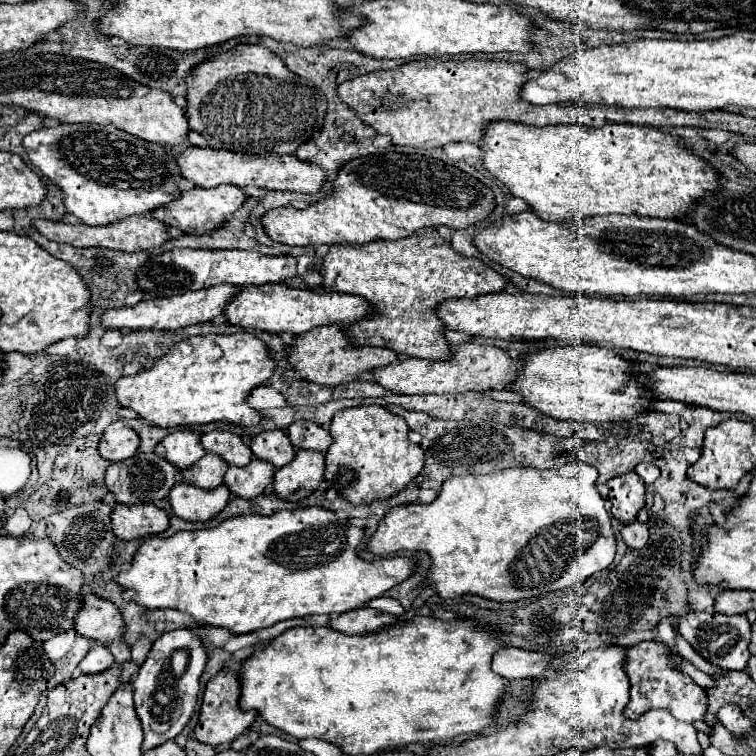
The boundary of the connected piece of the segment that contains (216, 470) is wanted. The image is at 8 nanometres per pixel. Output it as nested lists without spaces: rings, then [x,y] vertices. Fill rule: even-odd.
[[[204,454],[196,464],[182,470],[182,480],[186,484],[210,490],[210,488],[216,488],[222,484],[226,468],[228,468],[228,464],[222,458],[218,458],[214,454]]]

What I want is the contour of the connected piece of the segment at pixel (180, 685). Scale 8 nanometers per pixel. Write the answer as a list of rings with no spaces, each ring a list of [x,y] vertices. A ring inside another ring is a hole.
[[[178,628],[172,632],[164,632],[154,642],[154,646],[148,652],[138,674],[132,678],[136,714],[140,716],[142,728],[144,728],[142,750],[150,750],[166,740],[172,740],[184,730],[184,726],[188,724],[188,720],[196,708],[196,700],[198,700],[198,692],[200,692],[200,674],[202,674],[206,662],[208,662],[208,654],[202,644],[202,638],[192,628]],[[176,650],[184,650],[188,654],[186,670],[180,676],[172,668],[172,654]]]

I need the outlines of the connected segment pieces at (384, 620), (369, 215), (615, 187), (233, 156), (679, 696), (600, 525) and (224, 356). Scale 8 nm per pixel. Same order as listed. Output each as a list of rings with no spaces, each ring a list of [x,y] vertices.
[[[368,606],[328,618],[328,626],[344,634],[370,634],[380,630],[382,626],[388,626],[390,622],[396,622],[394,614],[384,614]]]
[[[384,152],[372,156],[360,156],[348,160],[340,166],[338,176],[334,180],[332,190],[326,198],[308,204],[304,210],[298,208],[274,208],[268,210],[260,224],[264,232],[274,240],[290,246],[308,246],[308,244],[366,244],[376,238],[404,238],[412,232],[426,228],[426,226],[450,226],[450,228],[466,228],[470,224],[482,222],[494,210],[494,196],[492,192],[470,174],[444,164],[440,160],[420,156],[420,154],[398,154],[398,152]]]
[[[506,120],[490,122],[484,126],[484,134],[480,140],[480,150],[482,150],[482,164],[484,168],[498,178],[504,186],[508,186],[512,196],[518,196],[530,204],[530,208],[544,220],[548,222],[558,222],[558,220],[578,220],[586,216],[596,216],[596,214],[638,214],[638,216],[656,216],[656,218],[682,218],[688,210],[692,210],[692,202],[700,198],[706,190],[718,190],[718,174],[708,166],[706,160],[690,154],[684,144],[670,134],[662,134],[660,130],[654,130],[652,126],[640,126],[640,124],[606,124],[602,128],[592,128],[592,126],[526,126],[526,124],[512,124]]]
[[[190,146],[176,158],[176,164],[180,168],[180,174],[186,180],[192,180],[200,188],[234,184],[234,186],[258,186],[264,190],[294,190],[294,192],[314,194],[322,188],[322,182],[324,182],[324,172],[318,166],[302,162],[292,154],[250,156],[250,154],[232,152],[232,150],[214,150],[214,148]]]
[[[640,642],[628,650],[626,656],[626,672],[630,678],[630,702],[626,706],[628,718],[638,718],[642,712],[652,708],[666,708],[674,714],[674,718],[682,722],[702,720],[708,710],[706,690],[702,690],[690,676],[678,672],[674,668],[674,660],[660,642]]]
[[[568,462],[566,466],[550,468],[550,470],[518,466],[518,468],[498,470],[498,472],[486,474],[486,476],[478,476],[478,474],[454,476],[442,484],[442,490],[434,502],[430,502],[430,504],[404,504],[404,506],[392,508],[384,516],[384,520],[380,522],[378,530],[372,534],[372,538],[368,542],[368,550],[372,554],[392,554],[398,550],[424,550],[424,552],[428,552],[432,556],[432,568],[428,574],[428,584],[434,586],[442,598],[476,594],[476,596],[484,596],[484,598],[498,600],[498,602],[512,602],[512,600],[520,600],[520,598],[532,598],[532,596],[542,596],[546,592],[562,590],[562,588],[568,588],[576,582],[590,578],[594,572],[606,570],[612,564],[614,554],[616,554],[616,536],[612,530],[612,518],[606,510],[604,498],[598,492],[596,478],[598,478],[598,470],[590,464],[584,464],[584,462]]]
[[[248,332],[196,336],[176,342],[166,354],[156,358],[154,364],[146,366],[136,376],[122,376],[116,382],[114,392],[120,406],[134,410],[140,420],[158,428],[208,422],[254,426],[260,422],[260,414],[246,404],[246,396],[272,376],[274,366],[266,346]]]

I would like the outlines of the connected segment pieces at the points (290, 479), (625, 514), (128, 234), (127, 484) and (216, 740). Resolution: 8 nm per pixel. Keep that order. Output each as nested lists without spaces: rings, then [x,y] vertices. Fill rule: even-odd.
[[[298,450],[294,460],[276,470],[274,492],[278,498],[298,502],[310,496],[324,478],[324,454]]]
[[[632,470],[622,476],[616,476],[608,480],[610,488],[610,502],[612,502],[612,514],[620,522],[630,522],[636,518],[638,510],[646,504],[646,484],[644,480]]]
[[[150,216],[124,218],[122,222],[112,222],[112,226],[86,226],[86,224],[64,224],[64,222],[52,222],[52,220],[34,220],[34,228],[42,236],[46,236],[54,242],[64,242],[64,244],[70,244],[76,248],[100,246],[100,248],[112,248],[112,250],[122,250],[122,252],[138,252],[138,250],[156,248],[170,238],[166,234],[168,226]]]
[[[136,452],[132,458],[114,462],[106,470],[106,486],[116,496],[118,504],[162,504],[162,500],[168,496],[170,488],[176,484],[178,468],[170,464],[166,458],[150,452]]]
[[[220,670],[206,684],[206,690],[204,690],[204,696],[202,696],[200,720],[196,724],[194,738],[198,742],[210,744],[210,746],[232,742],[234,738],[238,738],[254,722],[254,718],[258,716],[256,710],[242,710],[238,700],[240,700],[240,676],[238,676],[238,672],[234,672],[234,670]]]

